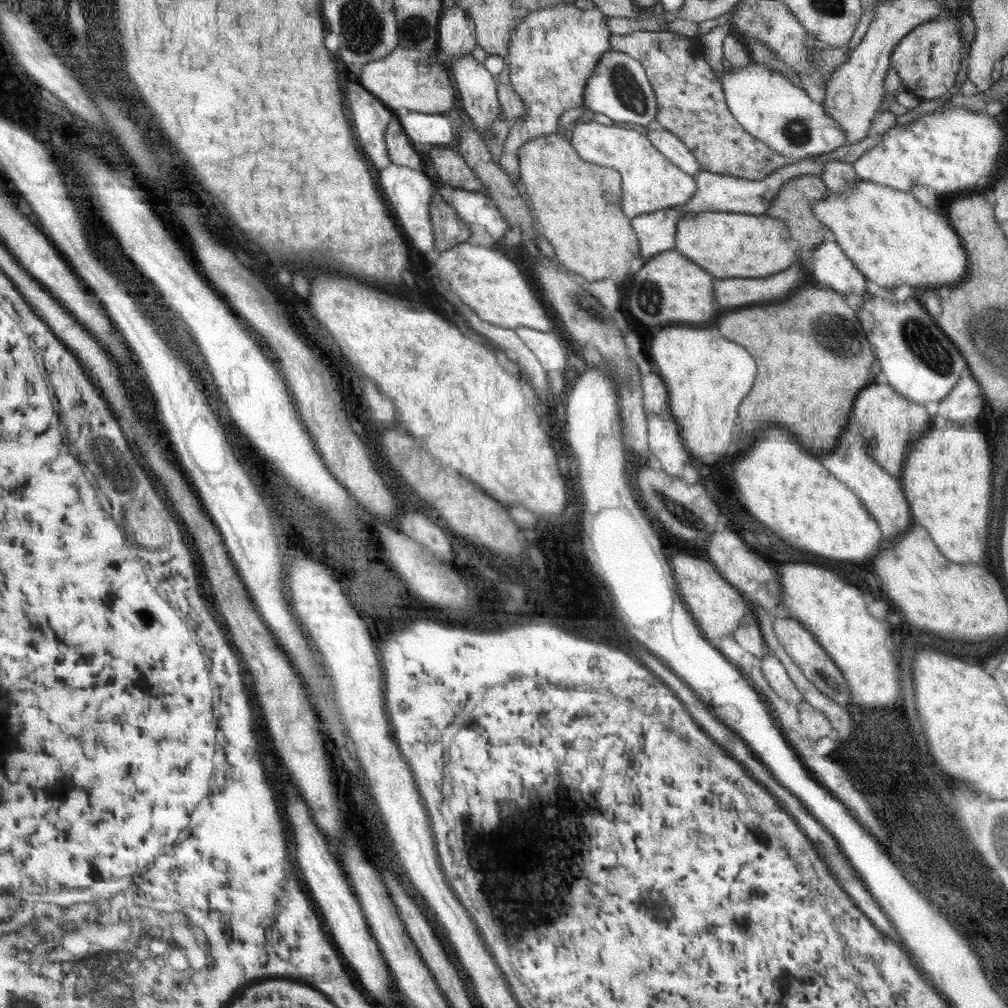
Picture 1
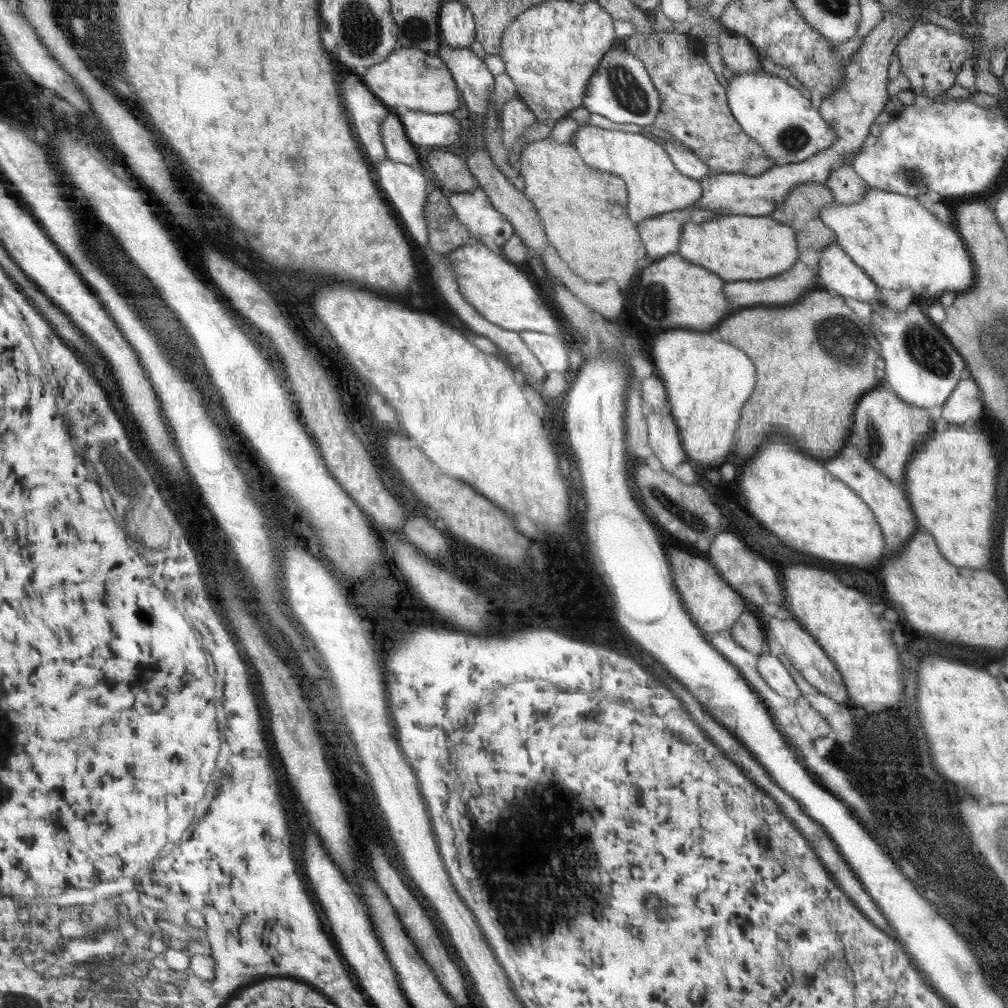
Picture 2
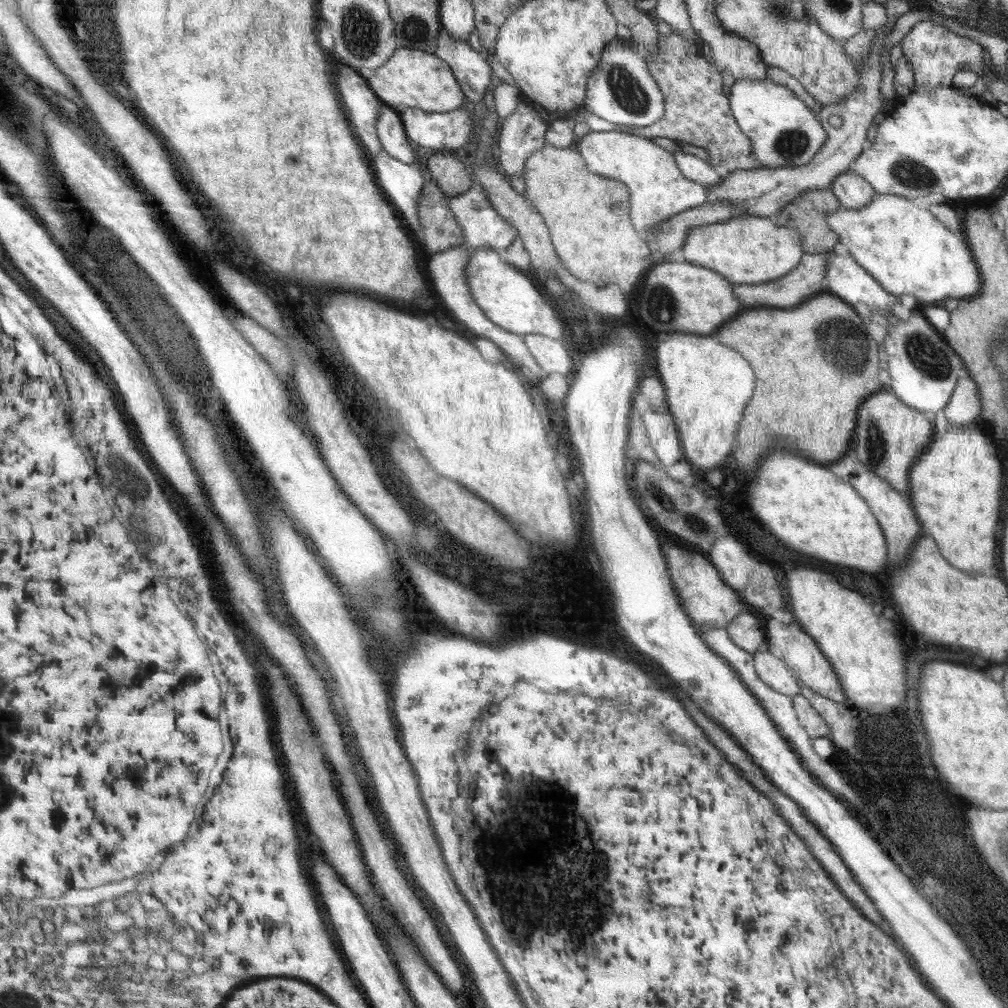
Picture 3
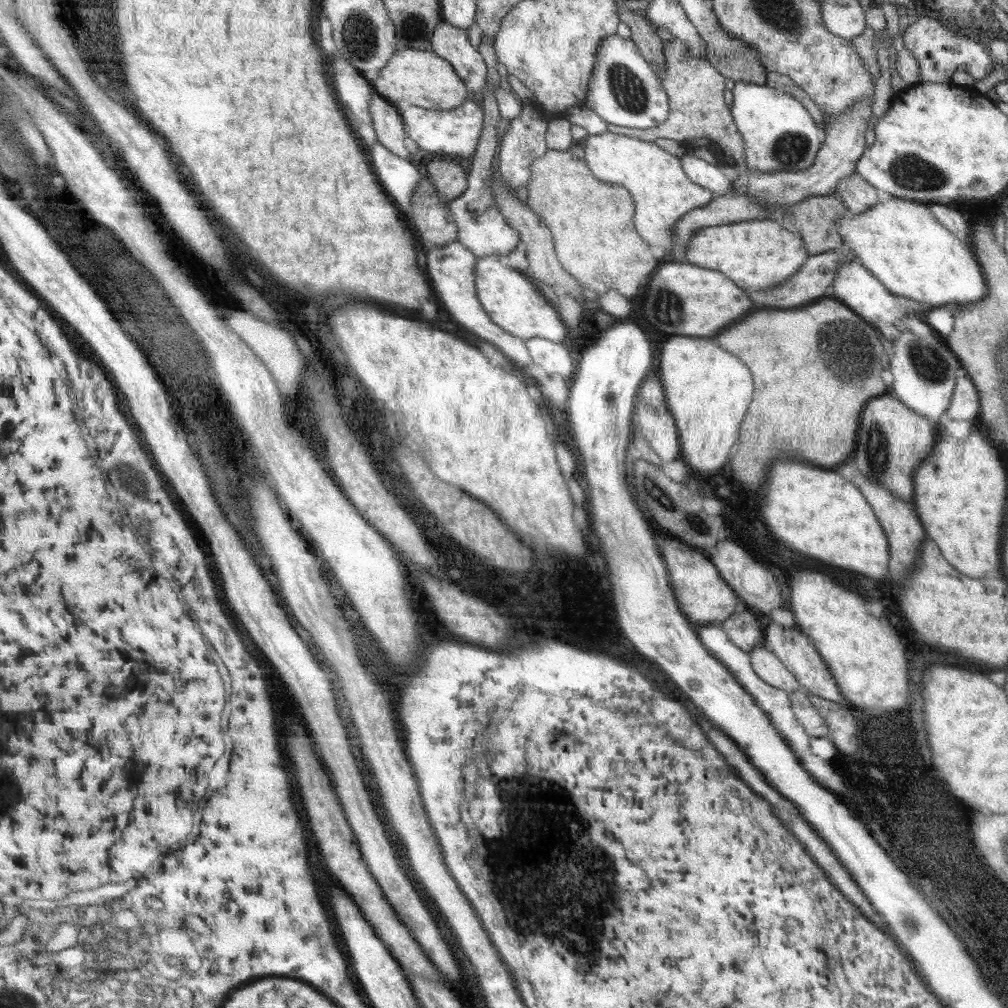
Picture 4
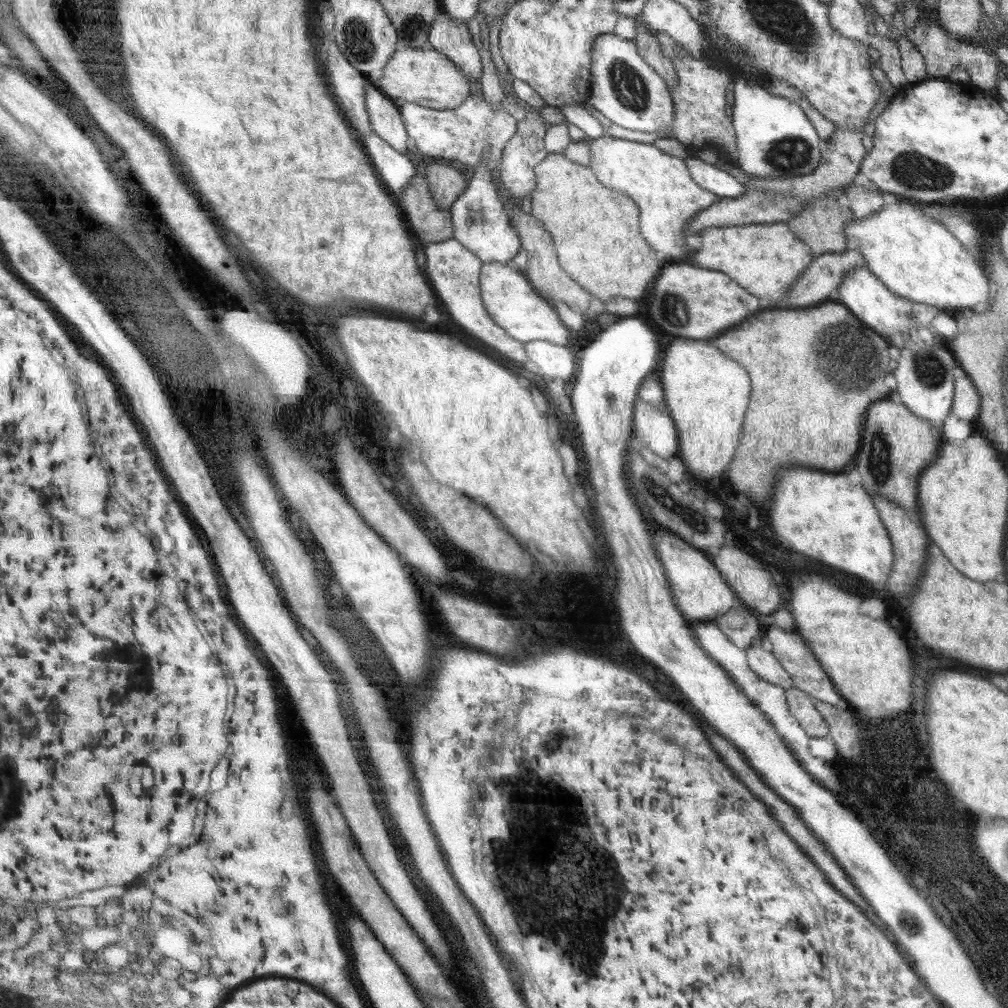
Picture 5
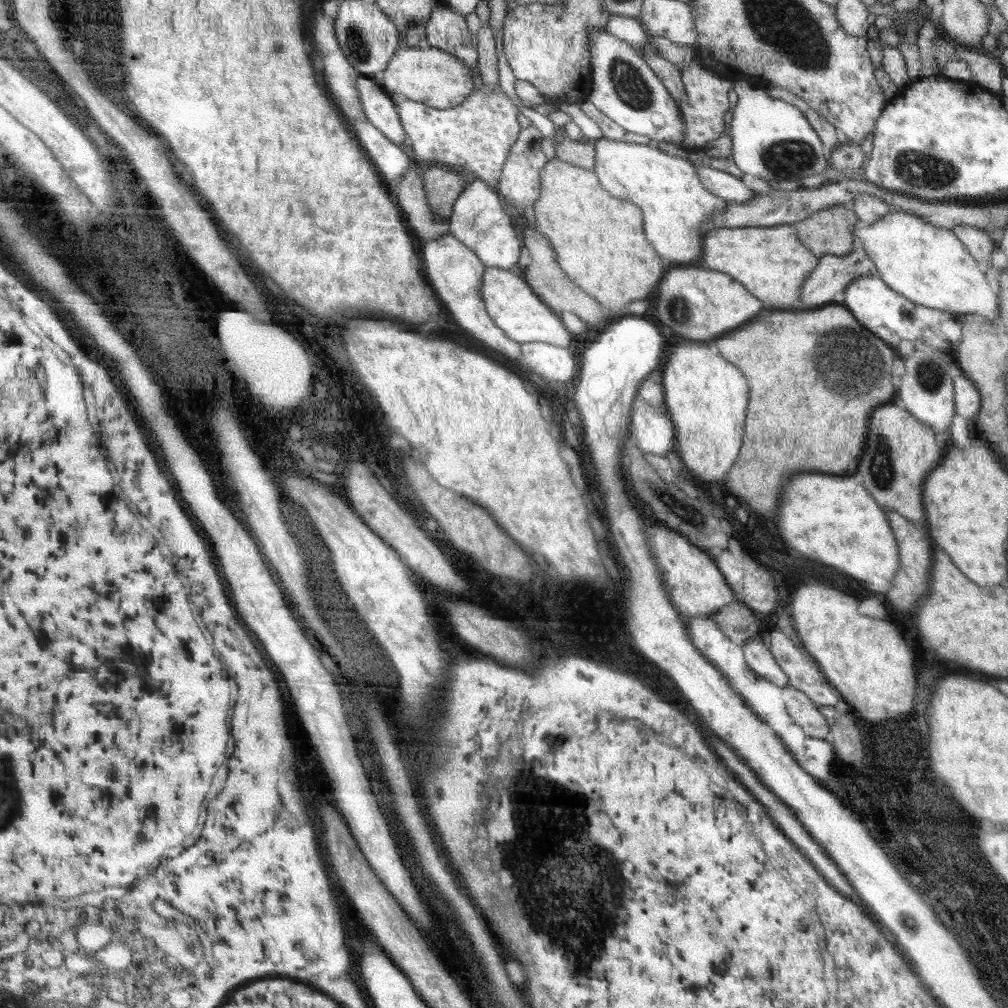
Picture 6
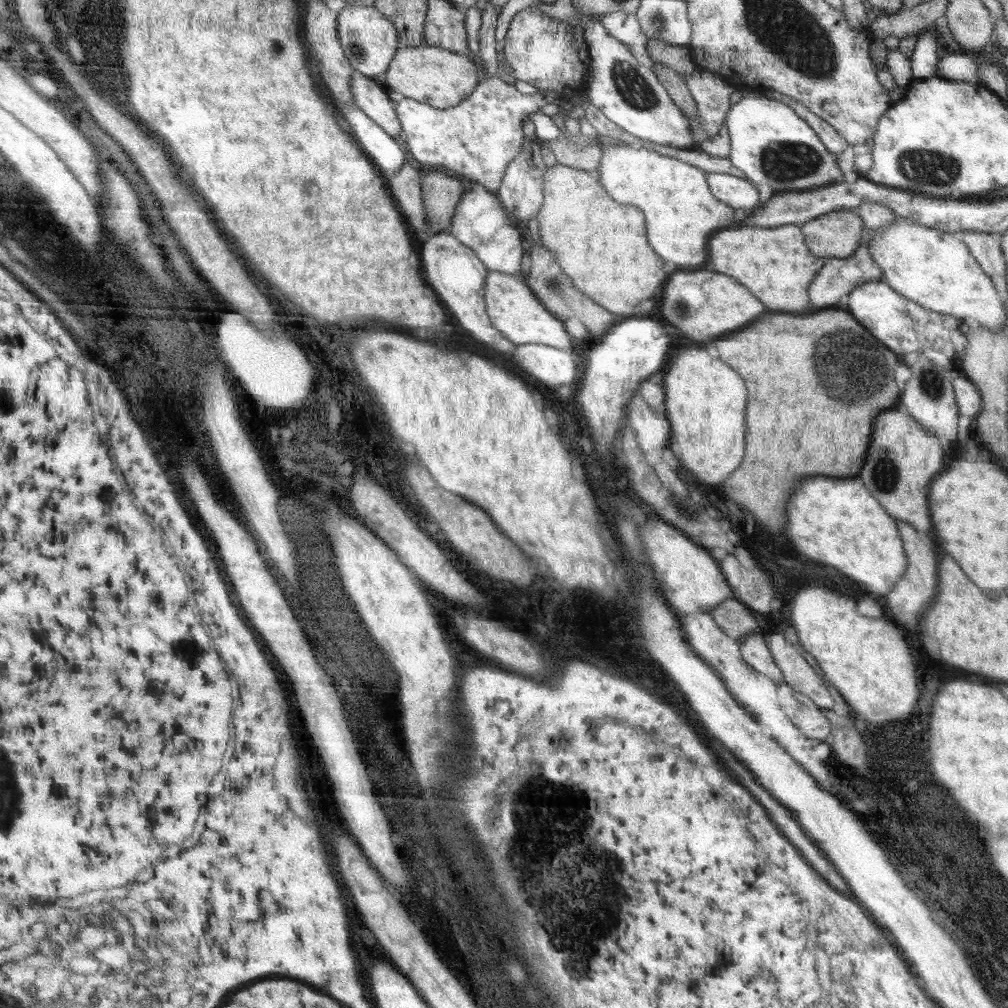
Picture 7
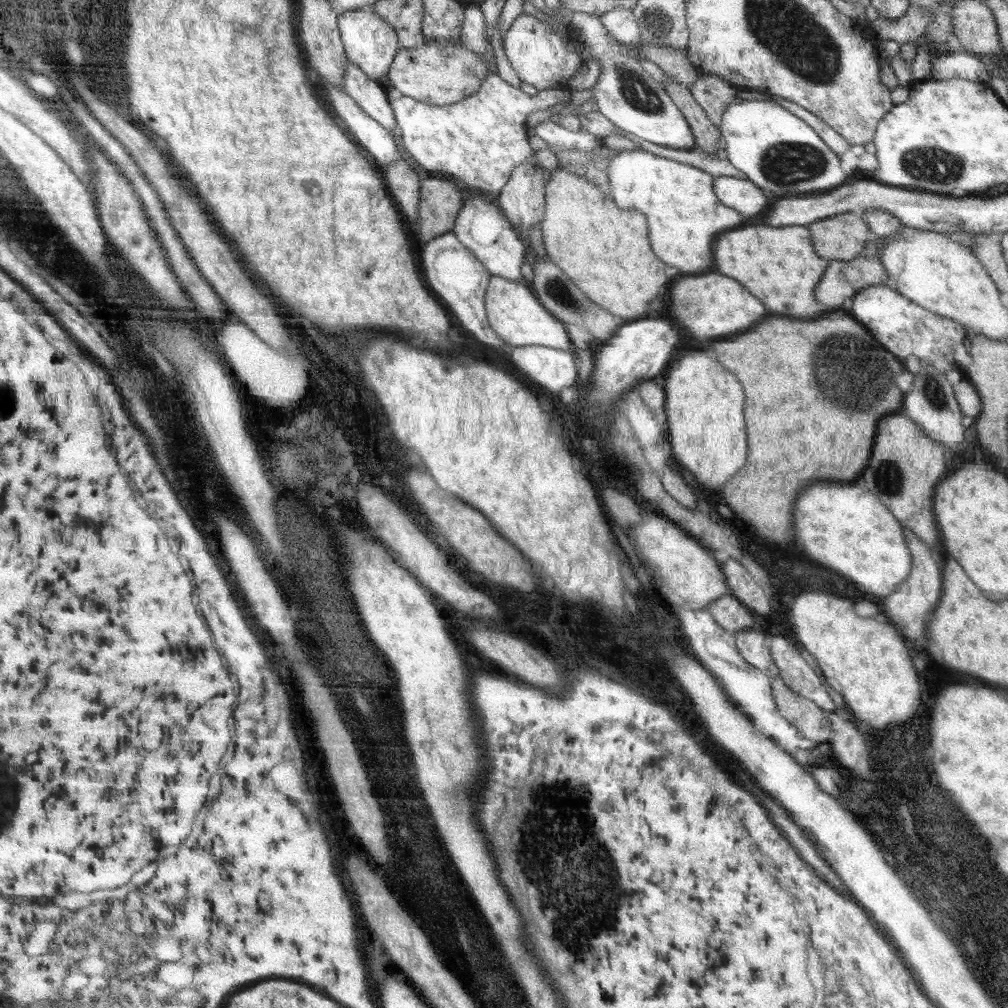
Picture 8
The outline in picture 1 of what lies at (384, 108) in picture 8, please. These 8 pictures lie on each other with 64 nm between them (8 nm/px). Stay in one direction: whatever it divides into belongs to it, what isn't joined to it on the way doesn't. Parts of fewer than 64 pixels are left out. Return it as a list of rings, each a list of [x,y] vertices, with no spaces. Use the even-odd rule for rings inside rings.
[[[392,118],[384,134],[388,156],[392,163],[400,166],[420,169],[420,154],[412,148],[410,140],[399,120]]]

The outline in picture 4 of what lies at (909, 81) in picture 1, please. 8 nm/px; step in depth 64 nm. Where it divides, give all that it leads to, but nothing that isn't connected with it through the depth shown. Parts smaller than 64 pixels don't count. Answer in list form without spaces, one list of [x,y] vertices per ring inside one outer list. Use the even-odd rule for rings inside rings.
[[[915,17],[914,20],[909,22],[902,38],[904,47],[910,49],[920,62],[919,84],[948,84],[951,81],[951,74],[956,70],[968,72],[976,83],[990,76],[995,67],[992,55],[980,42],[976,42],[968,35],[956,34],[956,31],[946,28],[938,19]]]

